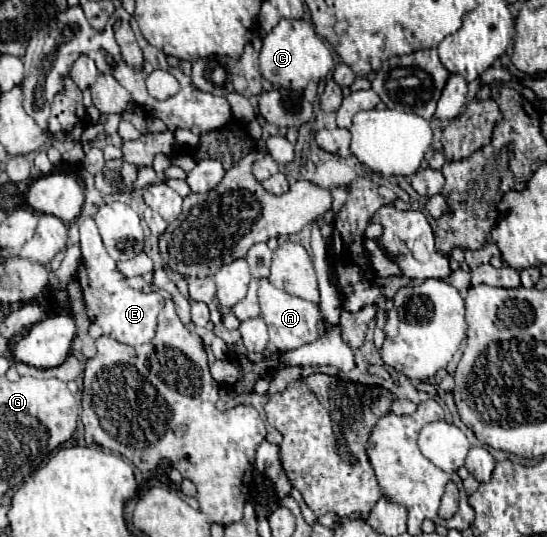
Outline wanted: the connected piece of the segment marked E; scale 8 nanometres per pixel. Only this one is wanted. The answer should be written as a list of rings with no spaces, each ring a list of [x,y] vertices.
[[[86,218],[80,224],[80,246],[82,246],[82,262],[76,272],[76,280],[84,294],[84,304],[90,322],[102,328],[104,336],[110,336],[122,344],[138,346],[150,342],[156,332],[156,316],[164,306],[164,298],[160,292],[144,294],[140,290],[132,290],[126,284],[126,276],[116,268],[116,260],[112,260],[100,240],[94,218]]]

